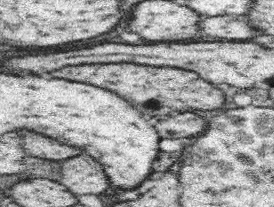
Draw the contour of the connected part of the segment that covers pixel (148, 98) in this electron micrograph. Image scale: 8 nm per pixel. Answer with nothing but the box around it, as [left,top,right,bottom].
[50,63,226,121]

